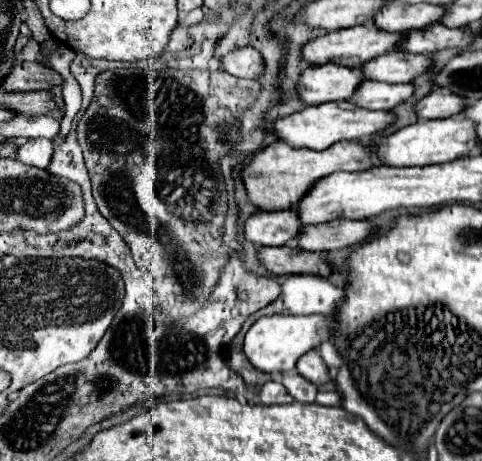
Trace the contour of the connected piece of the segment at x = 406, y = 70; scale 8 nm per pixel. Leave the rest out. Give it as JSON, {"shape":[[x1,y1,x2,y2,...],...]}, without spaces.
{"shape":[[388,52,376,56,362,64,362,74,368,80,398,84,398,82,412,82,418,74,426,72,432,66,432,60,418,54,408,52]]}

